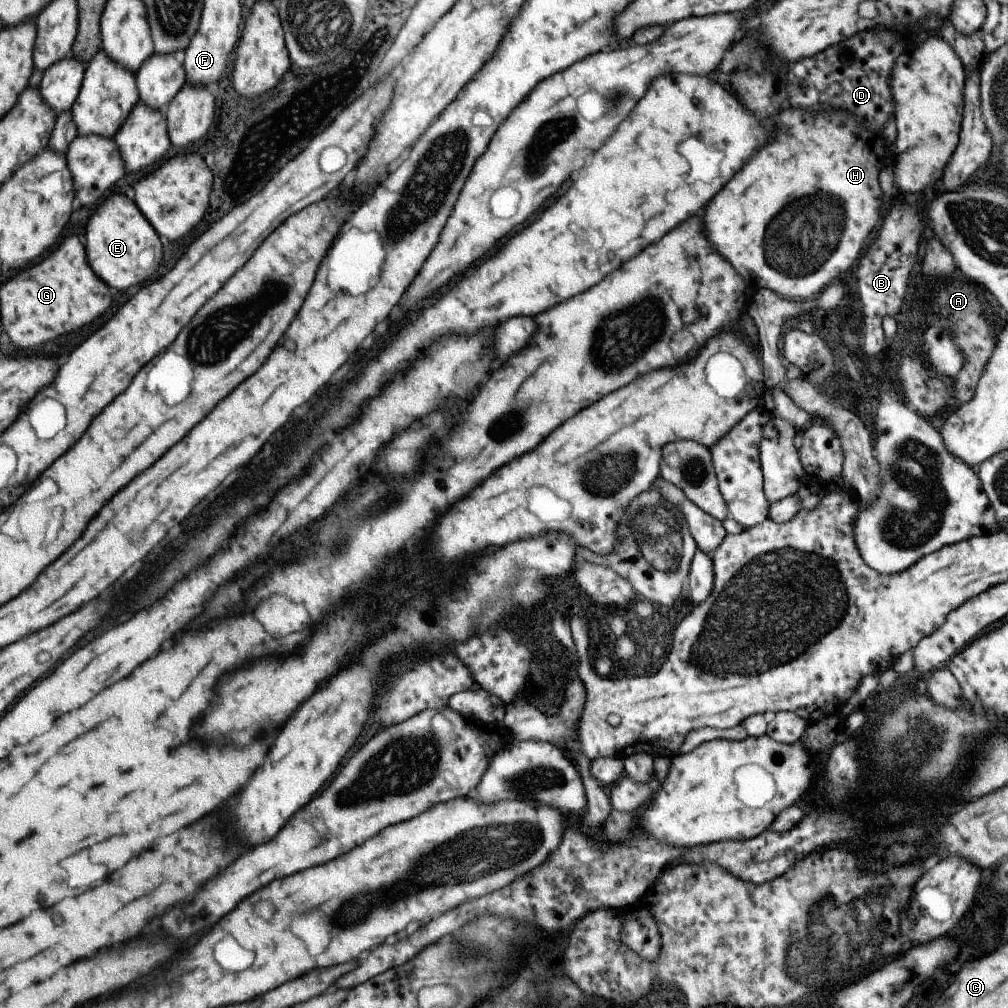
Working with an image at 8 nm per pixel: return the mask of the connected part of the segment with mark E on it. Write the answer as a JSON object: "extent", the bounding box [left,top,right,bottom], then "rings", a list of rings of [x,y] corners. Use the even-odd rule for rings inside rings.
{"extent":[85,194,161,292],"rings":[[[113,194],[103,200],[85,226],[85,254],[91,270],[109,288],[119,292],[143,284],[161,262],[161,244],[155,230],[143,218],[132,200],[123,194]],[[143,262],[143,266],[139,264]]]}

